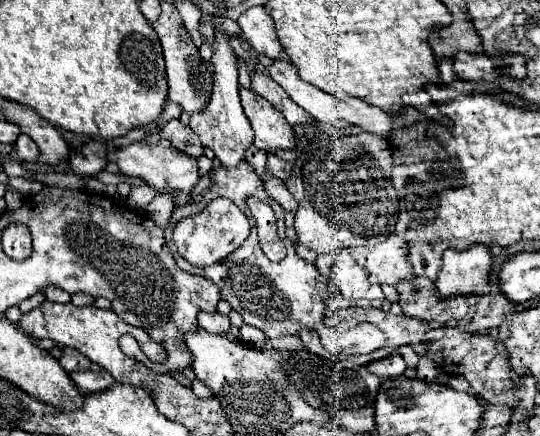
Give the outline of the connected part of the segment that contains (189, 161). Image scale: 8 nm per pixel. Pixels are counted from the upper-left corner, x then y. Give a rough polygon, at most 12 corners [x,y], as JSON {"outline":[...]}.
{"outline":[[132,143],[108,153],[122,175],[144,179],[176,205],[192,201],[196,159]]}

